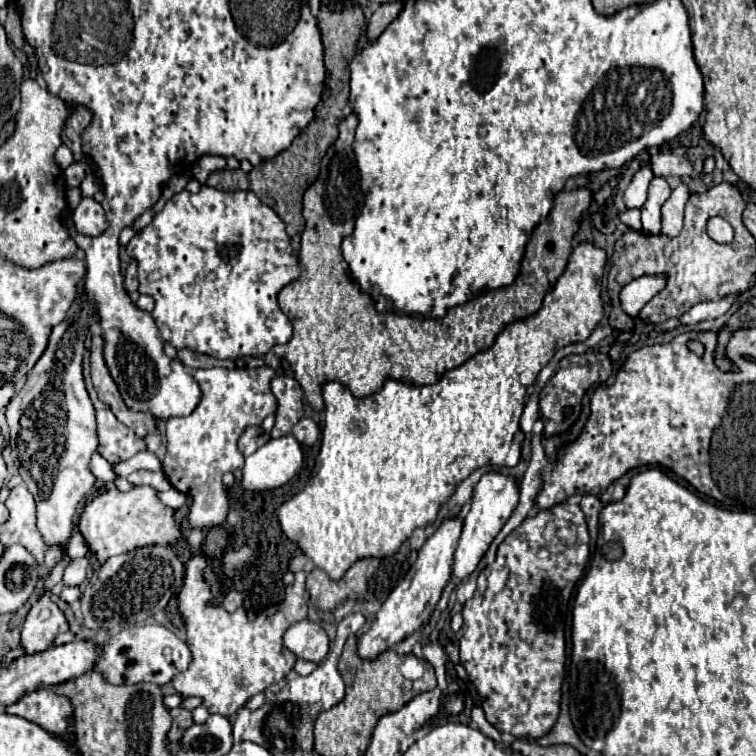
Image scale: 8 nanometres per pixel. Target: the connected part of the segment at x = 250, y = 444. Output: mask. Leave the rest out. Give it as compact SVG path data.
M250 426L240 436L238 448L244 456L248 456L248 454L252 454L254 450L258 450L260 446L264 446L270 440L272 440L270 432L266 432L262 426Z

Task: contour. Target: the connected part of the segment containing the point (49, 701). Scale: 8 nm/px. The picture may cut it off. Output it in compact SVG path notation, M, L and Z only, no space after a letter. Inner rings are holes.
M40 688L40 690L34 690L32 694L24 694L24 698L10 704L6 712L26 718L42 726L44 730L50 730L54 734L68 738L66 718L72 714L72 704L68 698L58 696L48 688Z

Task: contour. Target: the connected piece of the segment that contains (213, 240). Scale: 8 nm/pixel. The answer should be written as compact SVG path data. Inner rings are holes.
M202 186L198 194L182 190L166 200L166 206L152 222L136 232L126 252L138 262L140 294L154 298L152 318L160 336L176 350L188 348L212 358L264 356L272 346L286 344L292 338L290 318L278 308L278 292L298 280L300 266L292 254L290 238L278 214L262 204L254 192L224 192Z

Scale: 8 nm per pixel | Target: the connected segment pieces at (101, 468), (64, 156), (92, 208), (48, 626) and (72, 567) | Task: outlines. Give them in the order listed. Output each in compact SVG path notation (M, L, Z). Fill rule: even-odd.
M94 454L94 456L92 456L90 466L92 466L92 472L94 472L100 480L104 480L104 482L108 482L108 480L114 480L114 478L116 478L116 474L114 474L112 466L108 464L108 460L106 460L102 454Z
M60 146L58 148L58 152L56 152L56 162L58 162L58 166L62 168L62 170L66 170L72 162L74 162L74 158L72 158L72 152L70 152L70 148L68 146Z
M82 198L82 202L72 214L72 220L74 220L76 232L86 234L86 236L98 236L108 226L104 210L94 198Z
M42 596L28 612L20 646L26 654L44 652L60 632L68 632L68 622L56 604L48 596Z
M84 556L84 558L70 560L70 564L68 564L66 570L64 570L64 578L62 578L62 582L64 582L66 586L80 586L80 584L86 580L88 566L90 566L90 562L88 562L86 556Z

